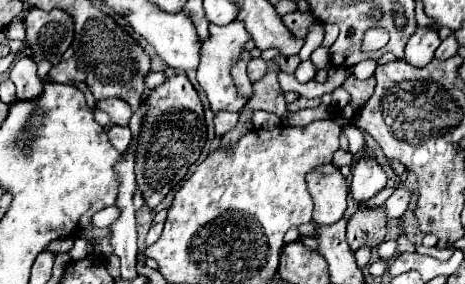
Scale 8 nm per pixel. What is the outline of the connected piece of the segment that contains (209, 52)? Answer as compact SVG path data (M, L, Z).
M233 20L227 26L209 24L209 38L201 46L201 64L197 68L197 82L199 82L201 90L207 94L207 100L211 104L213 112L219 112L219 110L239 112L247 104L247 100L239 100L239 96L235 94L231 68L233 68L233 64L237 64L241 60L241 54L249 40L251 40L251 36L245 30L245 24L241 20Z

